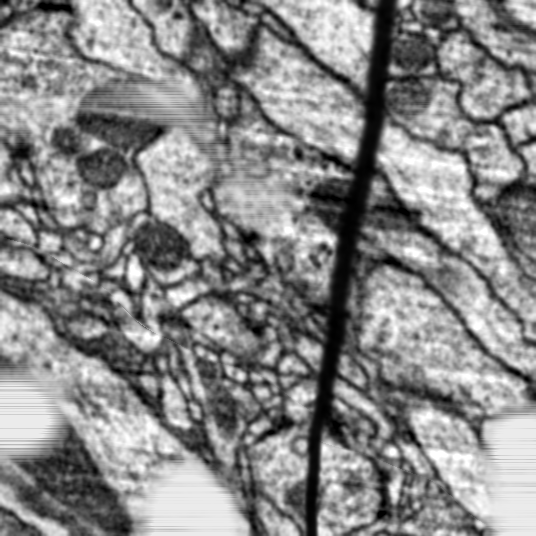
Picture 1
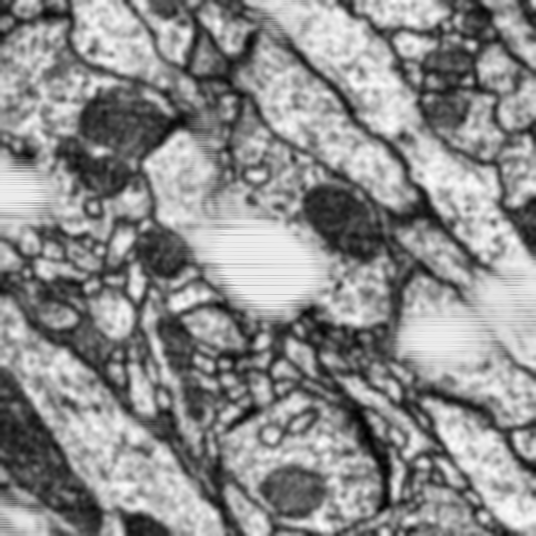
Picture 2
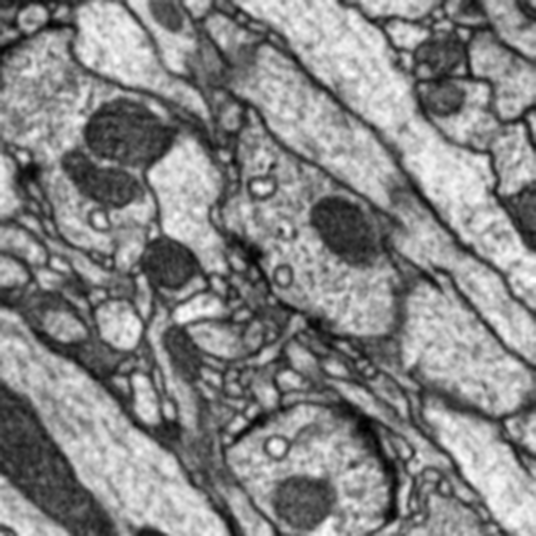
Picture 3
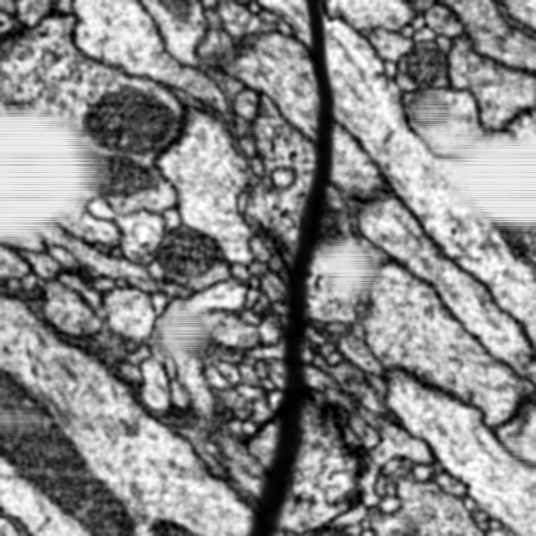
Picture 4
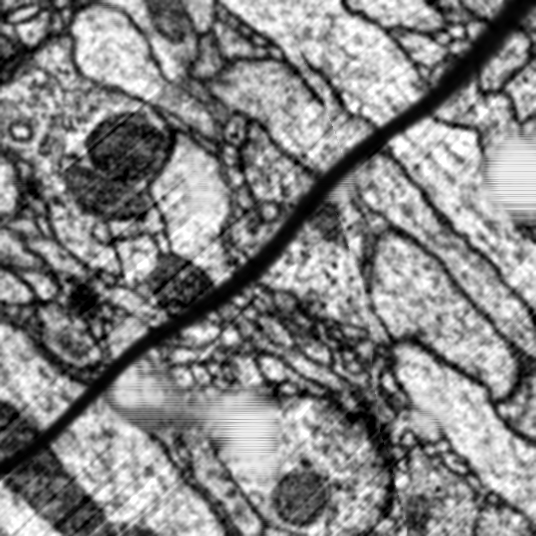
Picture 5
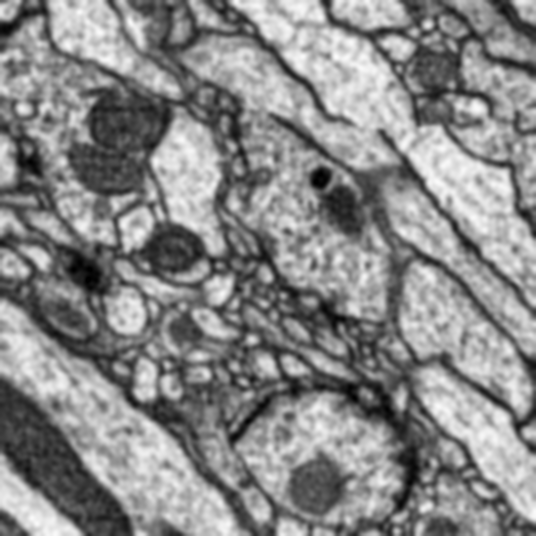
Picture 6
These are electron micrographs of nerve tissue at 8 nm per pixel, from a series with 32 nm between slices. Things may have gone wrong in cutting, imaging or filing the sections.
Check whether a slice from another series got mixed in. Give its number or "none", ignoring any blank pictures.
none

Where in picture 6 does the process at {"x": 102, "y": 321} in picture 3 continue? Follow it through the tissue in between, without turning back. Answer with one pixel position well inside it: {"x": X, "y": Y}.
{"x": 125, "y": 309}

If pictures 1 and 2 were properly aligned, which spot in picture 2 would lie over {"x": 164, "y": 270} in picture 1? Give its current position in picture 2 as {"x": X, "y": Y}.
{"x": 166, "y": 277}

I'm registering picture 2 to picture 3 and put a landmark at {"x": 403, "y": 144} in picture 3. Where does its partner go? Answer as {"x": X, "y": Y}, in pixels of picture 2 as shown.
{"x": 409, "y": 156}

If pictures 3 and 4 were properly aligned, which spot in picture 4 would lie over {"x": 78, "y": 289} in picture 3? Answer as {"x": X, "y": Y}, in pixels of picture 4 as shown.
{"x": 84, "y": 278}

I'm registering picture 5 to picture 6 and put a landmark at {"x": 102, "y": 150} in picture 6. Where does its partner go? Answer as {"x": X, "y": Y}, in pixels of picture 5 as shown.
{"x": 100, "y": 175}

